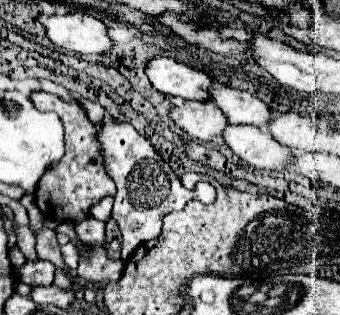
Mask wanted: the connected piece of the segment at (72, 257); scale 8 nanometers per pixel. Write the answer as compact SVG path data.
M69 242L69 244L65 244L65 246L61 248L61 252L63 252L63 258L65 258L67 266L69 266L71 270L75 270L75 268L77 268L77 264L79 264L79 254L77 254L75 246Z

